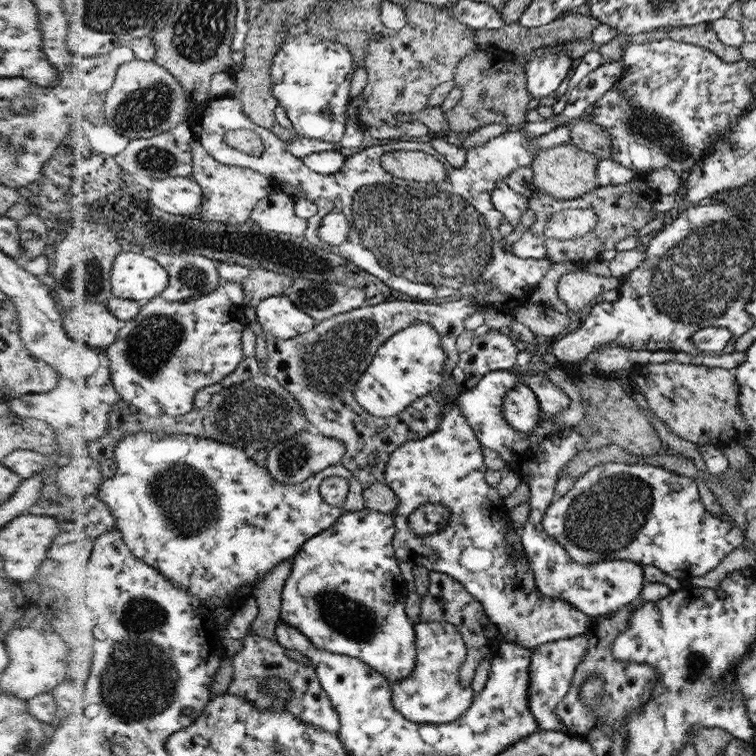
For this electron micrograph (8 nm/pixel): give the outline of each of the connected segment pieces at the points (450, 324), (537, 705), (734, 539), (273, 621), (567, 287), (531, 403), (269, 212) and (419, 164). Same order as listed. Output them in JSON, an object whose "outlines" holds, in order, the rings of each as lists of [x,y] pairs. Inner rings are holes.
{"outlines":[[[[467,298],[464,300],[450,301],[441,300],[440,302],[426,302],[426,304],[414,304],[414,302],[380,302],[376,306],[364,306],[364,308],[354,309],[350,312],[343,312],[341,315],[319,322],[313,331],[305,335],[297,336],[290,340],[282,340],[273,332],[264,328],[264,333],[268,342],[269,358],[266,362],[266,372],[268,375],[278,377],[278,380],[301,400],[305,408],[305,416],[313,424],[316,431],[322,433],[322,436],[336,438],[346,445],[346,453],[341,463],[345,465],[350,472],[357,476],[364,487],[371,484],[384,481],[384,470],[390,458],[390,454],[396,450],[396,447],[411,440],[424,440],[428,435],[437,431],[441,423],[441,416],[444,415],[445,406],[449,400],[443,396],[441,390],[433,390],[429,396],[424,396],[416,402],[411,402],[402,412],[388,418],[380,418],[370,414],[362,408],[361,404],[354,398],[354,387],[357,380],[361,378],[364,371],[373,362],[374,355],[377,354],[378,347],[384,346],[386,340],[394,336],[397,332],[408,328],[414,322],[427,322],[432,324],[441,335],[441,341],[446,352],[449,353],[449,362],[447,363],[447,379],[453,376],[453,368],[460,359],[460,352],[457,349],[457,338],[465,330],[465,320],[474,312],[476,306]],[[375,454],[377,461],[375,465],[370,464],[371,455]]],[[[577,635],[575,638],[556,640],[534,648],[531,664],[530,683],[530,706],[536,716],[541,730],[555,730],[556,732],[567,732],[567,726],[560,717],[556,716],[556,707],[564,699],[573,679],[576,666],[587,654],[590,646],[590,635]]],[[[648,461],[632,462],[632,463],[609,463],[601,464],[591,468],[588,472],[584,473],[581,477],[575,479],[575,483],[571,486],[571,489],[564,494],[564,496],[556,497],[552,501],[552,506],[545,512],[545,516],[542,519],[542,524],[545,527],[545,531],[549,533],[554,540],[561,544],[566,552],[573,557],[578,564],[591,565],[594,563],[600,563],[605,560],[630,560],[636,564],[650,564],[650,566],[656,566],[667,574],[681,580],[688,581],[694,576],[704,576],[709,570],[716,568],[718,563],[727,555],[730,554],[735,548],[744,543],[744,534],[740,531],[735,522],[726,523],[722,522],[718,516],[713,512],[708,512],[704,508],[704,504],[700,502],[700,496],[698,496],[698,488],[696,488],[696,482],[693,478],[680,473],[674,473],[672,469],[666,469],[664,465],[650,464]]],[[[295,559],[285,560],[262,578],[253,591],[260,606],[260,613],[252,622],[250,633],[260,634],[262,638],[270,638],[276,644],[282,644],[278,639],[277,628],[281,622],[284,591],[292,576],[294,563]]],[[[585,270],[569,271],[558,280],[558,298],[570,312],[578,315],[587,311],[604,293],[619,289],[620,283],[620,278],[612,275],[604,277]]],[[[525,384],[513,387],[505,396],[504,413],[508,424],[523,433],[531,433],[540,419],[540,401]]],[[[285,189],[279,194],[272,194],[258,203],[254,209],[254,220],[268,232],[306,236],[308,220],[297,214],[298,199]]],[[[391,151],[382,156],[380,164],[395,178],[420,185],[442,183],[447,175],[437,158],[422,151]]]]}

